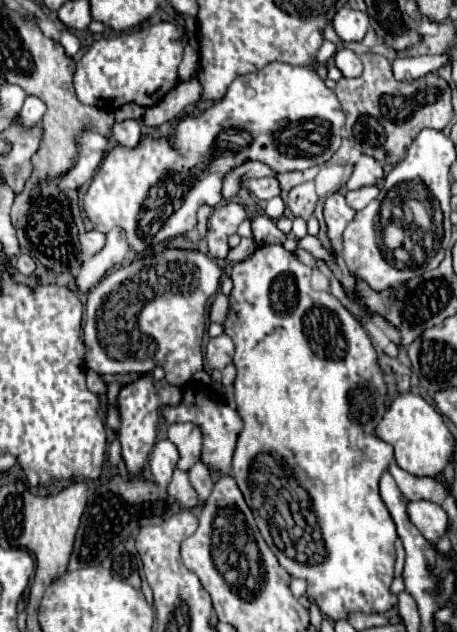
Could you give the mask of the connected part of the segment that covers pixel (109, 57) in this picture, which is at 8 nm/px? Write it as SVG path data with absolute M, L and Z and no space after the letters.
M158 22L158 24L150 24L150 26L142 26L140 30L128 32L128 34L120 34L114 38L100 38L98 42L94 42L90 46L90 50L80 58L78 66L76 66L76 74L74 74L74 88L76 88L76 96L82 104L92 104L98 106L102 110L118 110L120 106L128 104L128 102L136 102L140 106L154 106L158 104L168 92L170 88L176 86L178 82L178 64L182 60L182 32L170 24L170 22Z

